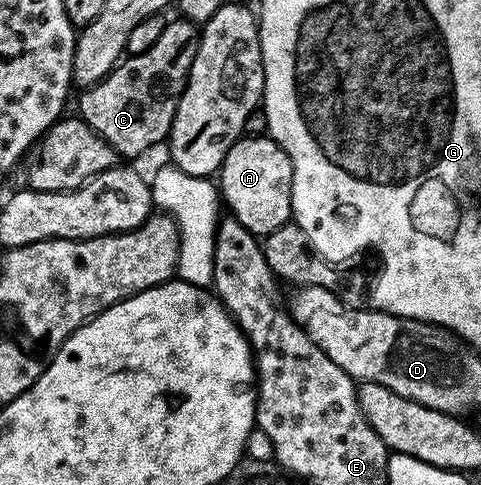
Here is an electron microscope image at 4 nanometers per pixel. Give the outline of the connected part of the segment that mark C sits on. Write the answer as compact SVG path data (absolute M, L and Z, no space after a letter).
M183 18L175 19L169 19L165 23L158 42L154 42L150 50L121 59L120 63L112 69L111 74L79 93L81 95L79 119L87 122L108 143L116 151L117 157L140 156L143 152L150 151L155 144L163 145L170 134L176 107L181 94L184 93L184 84L188 81L190 66L198 54L200 45L200 32L197 25Z

